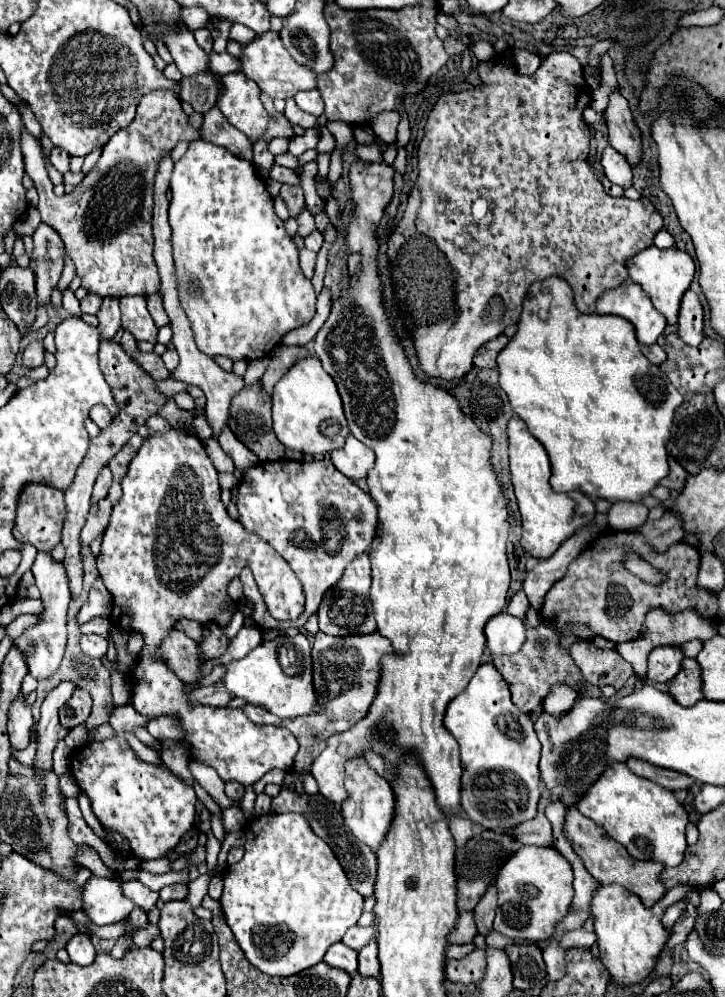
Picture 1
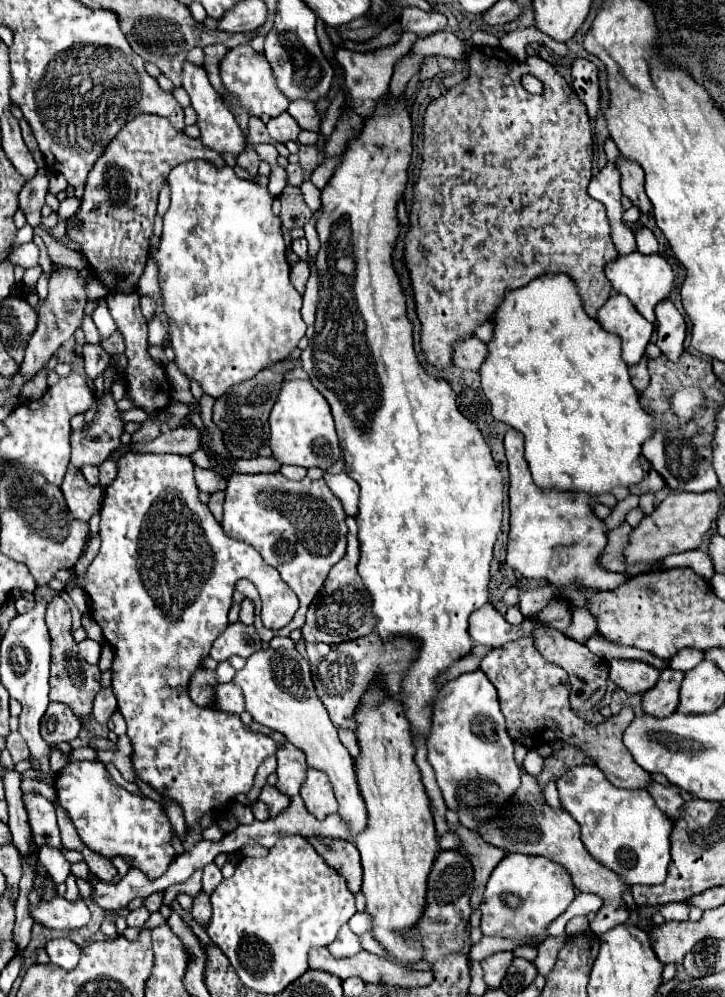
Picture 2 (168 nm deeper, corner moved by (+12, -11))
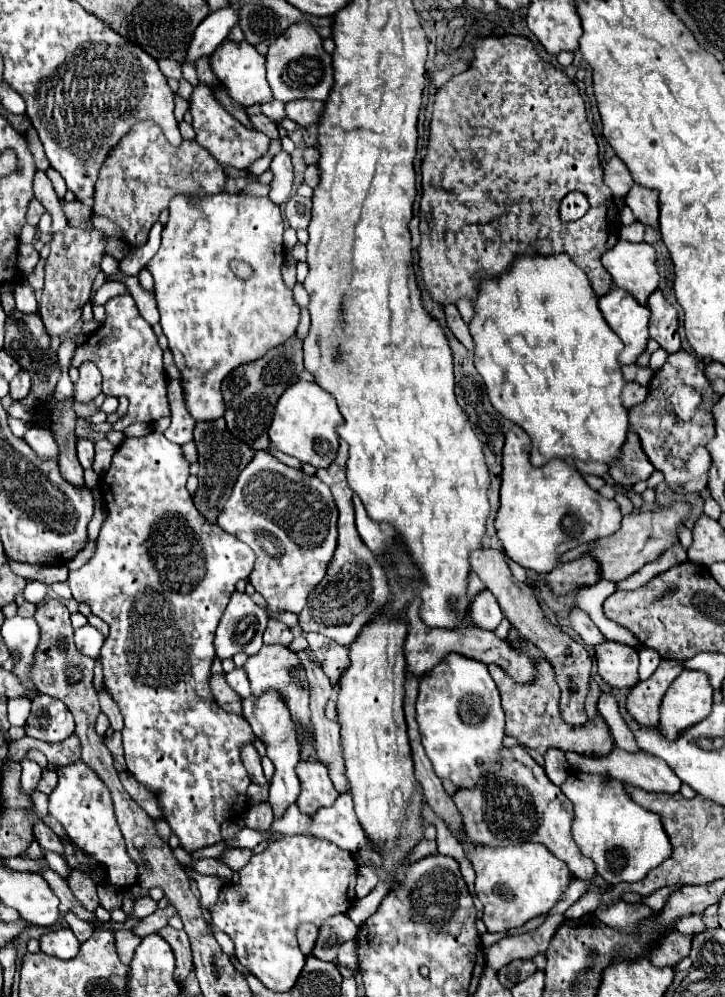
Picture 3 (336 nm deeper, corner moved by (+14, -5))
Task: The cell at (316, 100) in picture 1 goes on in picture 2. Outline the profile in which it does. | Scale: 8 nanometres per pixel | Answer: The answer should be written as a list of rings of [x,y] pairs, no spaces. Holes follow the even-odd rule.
[[[292,101],[290,107],[288,107],[288,113],[296,119],[296,123],[302,129],[308,129],[308,131],[314,131],[314,133],[320,131],[322,117],[316,111],[314,103],[310,103],[310,101]]]

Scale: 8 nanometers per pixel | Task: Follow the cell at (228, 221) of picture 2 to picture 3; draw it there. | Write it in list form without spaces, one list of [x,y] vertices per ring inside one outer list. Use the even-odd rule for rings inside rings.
[[[228,191],[214,195],[176,193],[168,211],[170,219],[162,231],[162,245],[146,269],[152,273],[156,283],[154,295],[160,311],[160,325],[184,379],[186,407],[196,421],[212,421],[225,412],[220,393],[224,377],[238,365],[252,363],[264,357],[272,347],[294,337],[300,323],[300,307],[292,297],[292,289],[284,285],[280,273],[284,263],[282,213],[268,197]],[[234,259],[242,259],[252,265],[254,275],[246,281],[238,279],[230,269],[230,261]]]

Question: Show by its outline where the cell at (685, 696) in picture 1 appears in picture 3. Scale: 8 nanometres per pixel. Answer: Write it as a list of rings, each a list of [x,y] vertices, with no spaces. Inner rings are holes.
[[[664,659],[654,675],[646,681],[640,681],[632,687],[626,709],[640,725],[658,725],[660,723],[660,705],[662,697],[666,695],[672,681],[684,671],[682,661],[670,661]]]

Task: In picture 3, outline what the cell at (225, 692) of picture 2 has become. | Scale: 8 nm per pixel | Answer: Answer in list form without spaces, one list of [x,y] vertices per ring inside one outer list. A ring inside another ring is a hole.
[[[234,669],[230,673],[226,673],[226,683],[242,697],[246,699],[250,695],[250,683],[246,681],[246,673],[242,673],[242,669]]]

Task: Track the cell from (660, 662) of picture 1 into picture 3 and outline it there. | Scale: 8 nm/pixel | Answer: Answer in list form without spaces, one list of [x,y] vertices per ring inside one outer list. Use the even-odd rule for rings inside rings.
[[[606,641],[596,647],[598,673],[610,687],[632,687],[638,683],[638,651],[624,643]]]

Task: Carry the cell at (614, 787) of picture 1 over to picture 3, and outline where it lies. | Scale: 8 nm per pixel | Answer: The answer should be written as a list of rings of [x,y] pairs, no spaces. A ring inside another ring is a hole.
[[[572,771],[568,779],[562,783],[564,795],[574,803],[574,825],[572,835],[584,857],[590,857],[596,863],[598,873],[612,885],[622,881],[642,881],[652,869],[660,867],[672,853],[672,845],[668,841],[668,835],[662,827],[662,821],[656,813],[640,807],[632,801],[630,793],[626,791],[624,781],[618,781],[610,775],[594,775],[594,773],[582,773]]]

